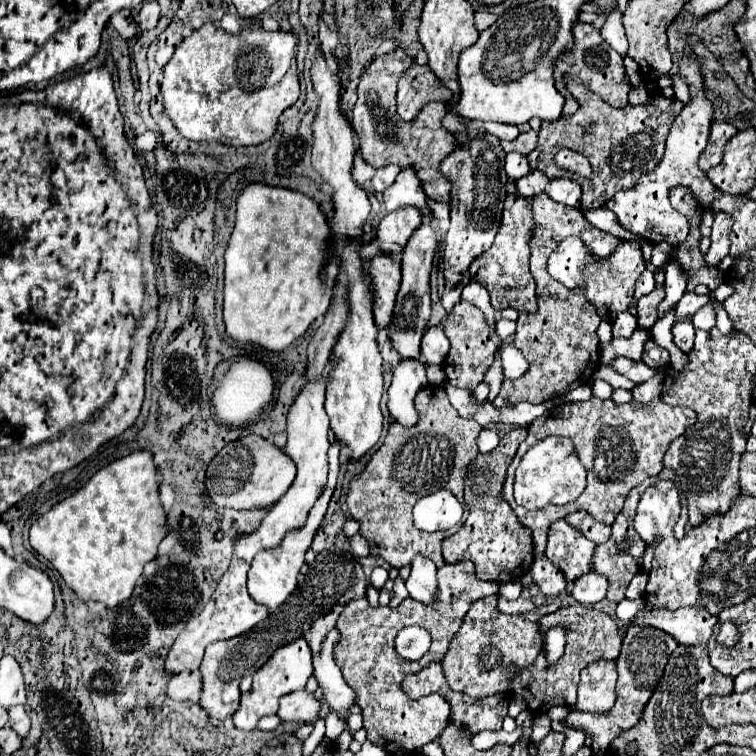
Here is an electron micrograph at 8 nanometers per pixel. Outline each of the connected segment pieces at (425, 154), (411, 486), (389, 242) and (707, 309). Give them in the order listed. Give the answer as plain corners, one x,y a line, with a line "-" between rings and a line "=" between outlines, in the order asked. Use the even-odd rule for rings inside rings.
393,50
389,54
377,56
365,70
357,86
357,102
351,112
351,122
359,138
359,152
367,164
381,168
387,164
399,164
401,168
413,168
419,176
427,198
435,202
451,200
451,182
439,172
443,156
449,156
455,150
455,136
443,128
443,116
447,106
443,102
431,102
421,108
419,116
411,122
405,122
397,114
397,82
413,64
413,58
403,50
=
425,386
425,388
421,388
415,396
415,406
421,414
419,424
413,426
413,428
405,428
401,424
391,424
391,428
389,428
389,432
383,440
383,446
371,456
365,472
351,480
351,488
349,488
349,494
347,494
349,514
361,524
359,534
367,540
367,544
371,548
371,554
383,558
393,568
401,568
401,566
409,564
415,554
423,554
429,560
433,560
435,564
445,564
445,560
441,556
441,540
449,537
451,532
426,533
417,530
413,526
411,510
413,510
413,506
419,498
423,498
431,492
437,492
441,488
449,490
459,502
463,502
463,480
465,480
465,474
467,474
467,464
477,454
475,440
481,432
481,426
475,420
461,418
455,412
455,408
451,406
443,386
=
399,208
387,214
375,232
375,240
381,246
381,252
403,252
409,236
421,224
421,214
415,208
=
705,304
695,316
693,316
693,326
697,330
711,330
715,326
715,308
713,304

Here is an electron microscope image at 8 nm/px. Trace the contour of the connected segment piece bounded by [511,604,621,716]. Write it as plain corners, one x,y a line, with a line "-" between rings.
573,604
567,608
559,608
553,614
547,614
541,618
539,622
539,630
545,632
545,628
551,626
565,626
567,628
567,646
565,646
565,654
563,660
559,660
557,666
547,664
543,652
541,656
535,660
533,666
525,668
525,670
515,670
515,678
511,678
511,694
521,694
529,706
529,710
539,716
539,714
547,714
547,710
551,706
573,706
577,700
577,684
579,684
579,674
583,668
587,668
587,664
595,662
595,660
615,660
621,652
621,634
619,628
615,624
615,620
611,620
605,612
595,610
595,608
587,608
581,604

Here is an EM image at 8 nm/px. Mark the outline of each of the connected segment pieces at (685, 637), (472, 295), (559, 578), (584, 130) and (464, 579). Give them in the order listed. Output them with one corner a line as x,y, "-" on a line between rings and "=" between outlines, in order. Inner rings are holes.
645,604
643,610
639,610
627,626
651,626
667,632
679,644
707,646
707,640
713,634
715,624
717,624
717,616
709,614
703,608
665,610
665,608
655,608
653,604
=
469,282
465,288
463,288
463,300
475,304
477,308
483,308
485,316
489,318
489,322
495,322
495,310
491,308
489,304
489,294
483,286
479,286
479,282
=
539,558
531,566
531,576
545,596
557,596
567,588
563,572
547,558
=
563,76
565,80
565,88
571,92
573,98
577,98
579,102
579,110
571,116
571,118
559,118
555,122
547,122
543,120
541,122
541,130
539,130
539,144
537,148
529,154
529,164
531,164
531,170
533,168
539,168
543,172
547,172
549,178
571,178
577,180
580,183
582,178
578,174
569,170
555,168
555,152
559,152
561,148
571,148
579,154
583,154
591,168
593,168
593,178
587,178
583,186
583,205
581,198
581,209
592,210
600,207
606,200
609,200
615,192
619,190
627,190
627,188
633,188
637,182
639,182
639,176
653,170
659,160
663,158
663,152
665,152
665,138
669,134
669,128
673,124
673,118
675,114
681,112
683,104
677,100
677,98
663,98
659,92
651,92
655,94
655,102
649,104
649,106
627,106
627,108
613,108
613,106
607,106
599,96
595,96
591,90
587,90
581,80
575,80
575,76
=
471,562
445,564
437,570
437,578
439,578
439,592
435,604
431,606
423,606
413,598
405,598
395,610
391,610
389,606
371,608
367,598
357,598
343,608
343,612
335,622
335,628
341,634
335,646
335,662
339,664
349,688
355,688
357,696
355,704
361,708
367,740
383,748
387,754
395,754
397,750
415,754
427,742
437,740
441,736
443,728
449,724
449,712
451,712
449,702
439,694
411,700
401,690
401,680
405,678
405,674
419,672
431,662
441,662
443,656
447,654
451,638
461,628
469,606
483,596
499,592
497,582
483,582
475,576
-
413,624
429,630
433,638
431,650
419,662
401,660
393,648
393,640
399,634
399,630

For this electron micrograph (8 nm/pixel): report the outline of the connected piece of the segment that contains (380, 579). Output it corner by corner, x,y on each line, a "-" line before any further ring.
373,568
373,572
371,572
371,576
369,576
369,582
371,582
371,586
375,588
375,590
383,590
383,586
385,586
385,582
387,582
387,570
385,568

